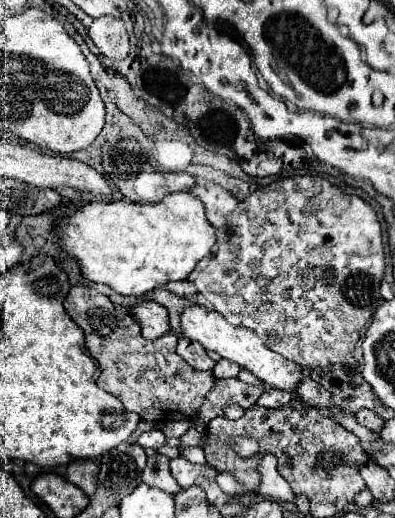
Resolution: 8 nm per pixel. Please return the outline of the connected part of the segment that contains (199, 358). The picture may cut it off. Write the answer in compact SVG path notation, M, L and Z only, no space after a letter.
M179 338L177 354L187 364L191 364L195 370L213 370L213 366L215 366L215 362L207 356L205 348L193 340L187 340L187 338Z

